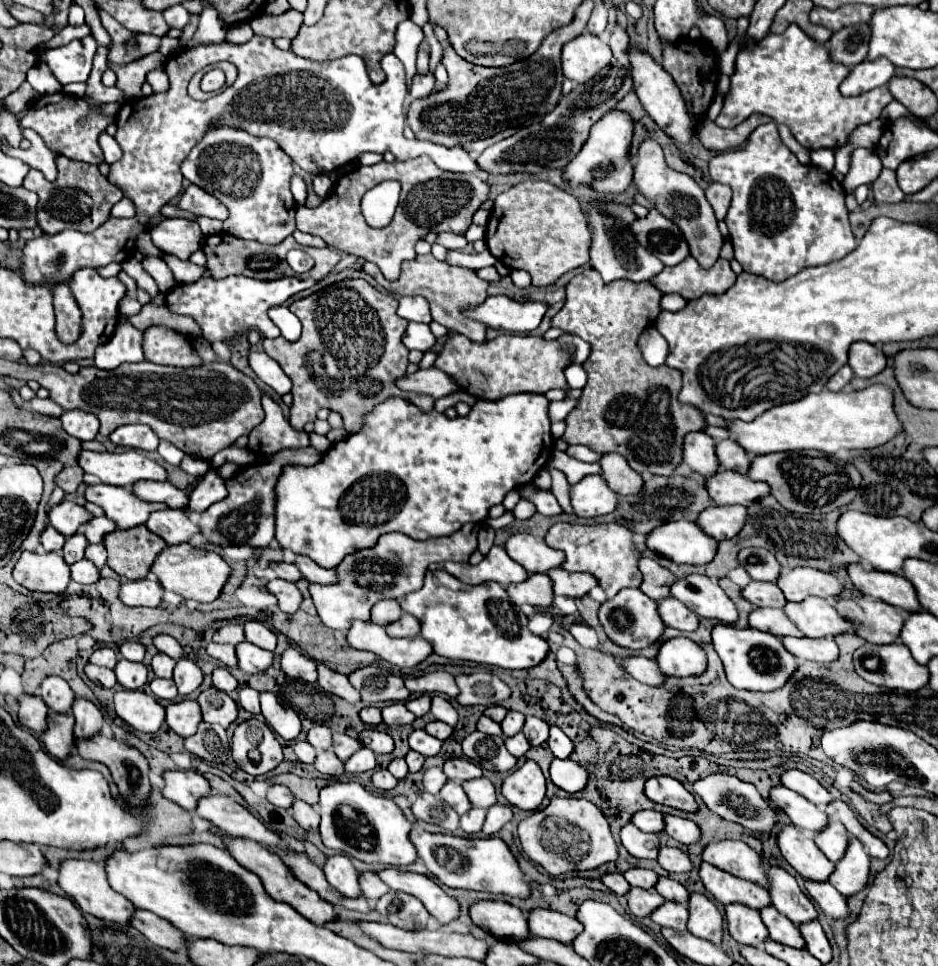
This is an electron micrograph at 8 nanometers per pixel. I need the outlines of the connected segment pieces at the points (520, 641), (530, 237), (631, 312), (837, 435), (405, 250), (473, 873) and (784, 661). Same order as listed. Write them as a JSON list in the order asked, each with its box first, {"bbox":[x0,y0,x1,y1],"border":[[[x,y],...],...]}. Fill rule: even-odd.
[{"bbox":[402,570,550,670],"border":[[[446,570],[426,572],[424,586],[404,596],[402,610],[420,620],[422,636],[434,644],[434,652],[450,660],[470,660],[476,664],[492,664],[492,666],[500,666],[508,670],[522,670],[522,668],[538,666],[550,652],[548,642],[528,630],[526,616],[520,612],[520,608],[512,604],[506,588],[496,582],[488,582],[482,586],[470,586],[450,576]]]},{"bbox":[486,180,590,286],"border":[[[526,180],[502,192],[486,226],[486,246],[508,268],[526,270],[534,286],[554,284],[568,270],[588,262],[590,230],[578,200],[550,182]]]},{"bbox":[552,268,706,476],"border":[[[592,268],[576,274],[566,286],[566,304],[554,316],[552,326],[568,330],[592,346],[590,358],[584,362],[584,370],[588,372],[588,384],[582,390],[580,406],[568,414],[564,440],[568,444],[582,444],[598,454],[618,452],[638,474],[652,476],[672,476],[674,470],[682,464],[682,444],[688,432],[704,430],[706,418],[698,408],[678,402],[678,392],[682,386],[682,374],[668,366],[652,368],[644,362],[642,352],[638,348],[638,338],[642,330],[654,324],[656,316],[662,312],[660,298],[664,294],[650,282],[632,284],[632,282],[610,282],[604,284],[600,274]]]},{"bbox":[728,384,902,454],"border":[[[872,384],[860,392],[830,392],[808,394],[798,402],[770,408],[754,422],[730,420],[728,432],[750,454],[792,452],[792,450],[820,450],[836,454],[838,450],[868,450],[884,446],[902,432],[900,418],[894,410],[894,390],[882,384]]]},{"bbox":[296,156,490,280],"border":[[[418,156],[406,162],[380,162],[374,166],[356,166],[338,178],[332,192],[326,200],[310,210],[306,206],[298,206],[296,210],[296,228],[306,234],[320,236],[328,246],[338,248],[340,252],[354,254],[368,262],[374,262],[384,278],[398,280],[400,264],[404,260],[412,260],[416,256],[414,244],[424,238],[428,232],[454,232],[464,234],[472,224],[474,212],[488,198],[490,184],[476,174],[454,174],[444,172],[428,160],[428,156]],[[384,180],[398,180],[402,184],[400,204],[396,208],[394,220],[386,228],[372,228],[366,224],[360,212],[362,196]]]},{"bbox":[412,830,530,900],"border":[[[412,830],[412,842],[418,850],[418,856],[432,872],[432,876],[450,888],[506,894],[522,900],[530,898],[530,886],[524,880],[518,860],[514,858],[506,842],[496,836],[478,840],[478,838],[458,838],[450,834],[430,834],[430,832],[418,834],[416,830]]]},{"bbox":[712,624,798,692],"border":[[[718,624],[712,630],[712,644],[720,660],[724,662],[726,678],[734,688],[752,692],[774,692],[776,688],[782,688],[792,678],[792,672],[796,672],[798,668],[796,658],[784,648],[784,644],[780,644],[780,638],[756,628],[738,630],[728,624]]]}]

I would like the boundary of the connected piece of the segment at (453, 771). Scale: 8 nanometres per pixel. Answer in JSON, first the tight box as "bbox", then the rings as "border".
{"bbox":[444,758,482,782],"border":[[[450,758],[444,764],[444,774],[456,782],[466,782],[482,776],[482,770],[466,758]]]}

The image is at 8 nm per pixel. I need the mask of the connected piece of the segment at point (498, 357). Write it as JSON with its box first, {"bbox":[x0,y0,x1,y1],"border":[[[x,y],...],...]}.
{"bbox":[434,332,572,400],"border":[[[450,332],[448,342],[444,344],[444,350],[434,366],[456,378],[464,392],[484,400],[500,400],[502,396],[518,392],[546,394],[552,388],[560,388],[568,394],[570,386],[564,378],[564,370],[572,364],[572,356],[572,346],[562,346],[558,340],[546,340],[542,336],[500,334],[494,340],[476,344]]]}

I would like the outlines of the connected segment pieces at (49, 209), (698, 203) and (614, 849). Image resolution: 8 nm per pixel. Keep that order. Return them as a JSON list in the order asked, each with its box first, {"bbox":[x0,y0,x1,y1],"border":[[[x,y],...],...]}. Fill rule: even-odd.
[{"bbox":[24,156,124,234],"border":[[[60,156],[56,164],[58,164],[58,180],[56,182],[48,182],[44,178],[44,174],[38,170],[30,170],[24,178],[24,188],[32,190],[40,196],[38,226],[42,228],[42,232],[56,234],[66,228],[80,230],[80,232],[92,232],[98,226],[102,226],[110,218],[112,206],[124,198],[120,188],[110,184],[98,172],[98,168],[92,164],[76,162],[66,156]],[[68,204],[74,204],[74,206],[68,206]]]},{"bbox":[634,140,724,268],"border":[[[646,140],[640,146],[638,164],[634,168],[634,184],[638,186],[640,194],[644,194],[646,198],[650,198],[656,204],[656,210],[660,210],[666,218],[674,220],[682,228],[682,232],[690,244],[690,252],[698,260],[698,264],[702,264],[702,268],[712,268],[714,262],[720,258],[720,248],[724,244],[724,238],[716,224],[714,210],[708,204],[704,190],[690,176],[680,174],[664,164],[664,154],[662,154],[662,148],[658,146],[658,142]]]},{"bbox":[518,798,618,876],"border":[[[552,798],[552,802],[518,824],[518,836],[524,854],[538,862],[550,876],[574,870],[594,870],[618,860],[618,844],[612,838],[604,814],[584,798]]]}]

